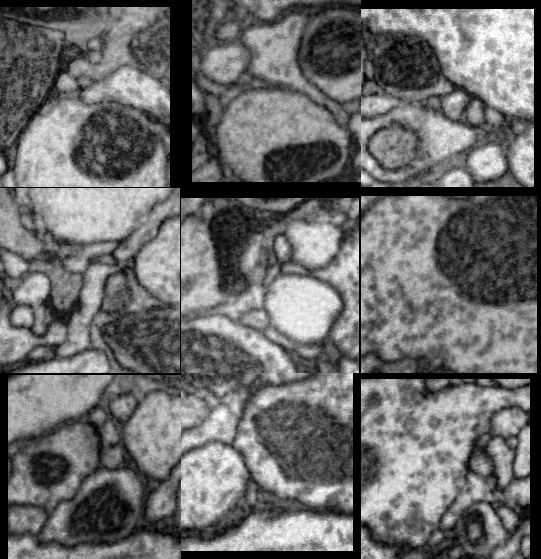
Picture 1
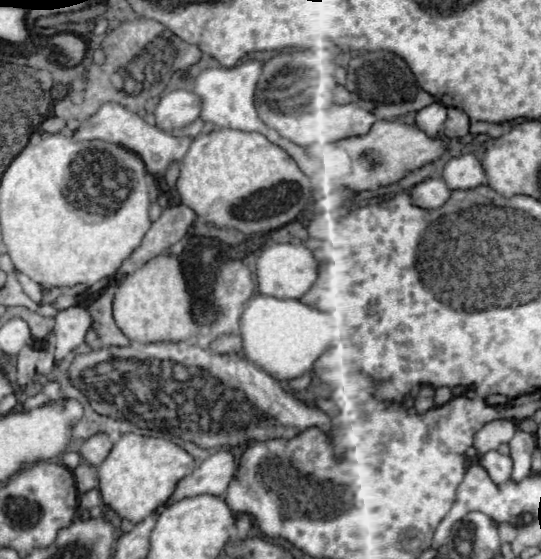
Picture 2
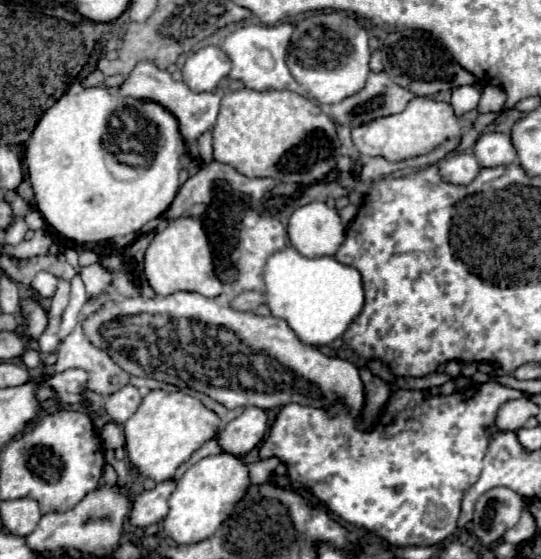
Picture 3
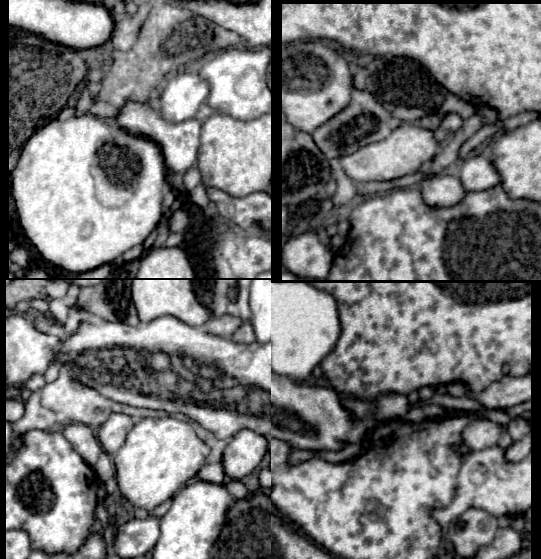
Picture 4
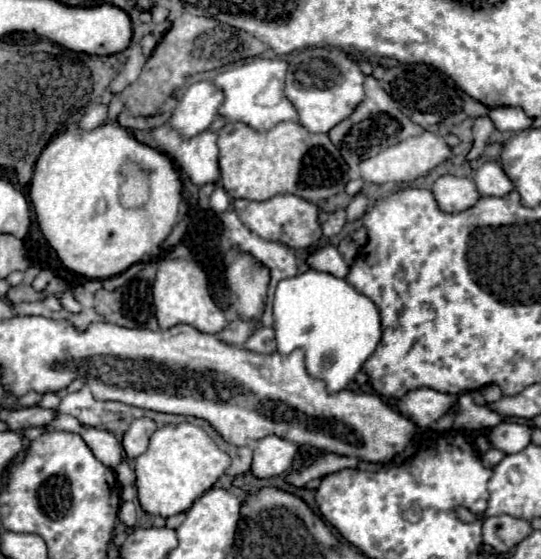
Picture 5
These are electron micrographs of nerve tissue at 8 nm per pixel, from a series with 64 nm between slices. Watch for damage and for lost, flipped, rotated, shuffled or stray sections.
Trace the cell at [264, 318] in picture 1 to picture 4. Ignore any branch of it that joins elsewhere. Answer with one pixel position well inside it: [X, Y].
[225, 326]

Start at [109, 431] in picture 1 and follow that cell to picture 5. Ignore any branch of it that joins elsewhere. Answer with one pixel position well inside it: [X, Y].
[126, 476]

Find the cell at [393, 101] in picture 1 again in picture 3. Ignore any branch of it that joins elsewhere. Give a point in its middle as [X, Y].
[382, 98]

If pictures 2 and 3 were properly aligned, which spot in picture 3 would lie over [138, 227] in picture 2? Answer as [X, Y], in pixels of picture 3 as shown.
[170, 182]

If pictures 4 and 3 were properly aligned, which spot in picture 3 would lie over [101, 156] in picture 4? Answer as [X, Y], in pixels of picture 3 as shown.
[115, 129]

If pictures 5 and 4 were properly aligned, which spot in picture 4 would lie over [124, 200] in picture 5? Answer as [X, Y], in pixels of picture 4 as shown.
[104, 193]

